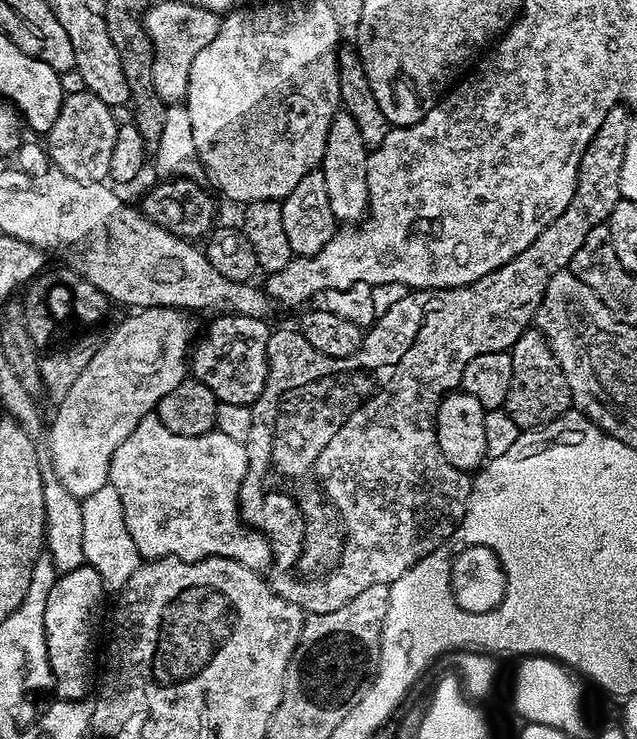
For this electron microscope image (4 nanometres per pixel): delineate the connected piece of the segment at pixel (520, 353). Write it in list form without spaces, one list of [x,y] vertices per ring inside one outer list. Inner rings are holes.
[[[528,327],[510,351],[514,374],[503,410],[508,412],[519,428],[533,428],[536,424],[554,422],[573,407],[566,374],[558,358],[554,358],[546,338],[536,327]]]

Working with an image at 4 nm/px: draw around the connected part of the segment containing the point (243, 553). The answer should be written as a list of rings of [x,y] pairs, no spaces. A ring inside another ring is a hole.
[[[155,414],[143,416],[138,422],[138,426],[134,426],[130,438],[126,438],[126,442],[122,442],[122,446],[118,446],[118,450],[114,450],[114,458],[110,462],[110,474],[108,475],[108,483],[112,484],[113,488],[117,490],[122,500],[122,512],[125,514],[126,528],[130,532],[130,537],[134,540],[141,558],[150,561],[161,560],[164,556],[177,556],[180,560],[193,561],[204,560],[207,556],[221,556],[222,558],[242,562],[242,566],[263,573],[272,563],[272,547],[268,545],[268,540],[263,532],[249,528],[240,517],[240,487],[246,478],[247,465],[248,450],[246,445],[242,442],[234,442],[234,438],[230,438],[227,434],[215,430],[197,436],[174,434],[174,430],[166,430],[166,426],[162,426],[162,422]]]

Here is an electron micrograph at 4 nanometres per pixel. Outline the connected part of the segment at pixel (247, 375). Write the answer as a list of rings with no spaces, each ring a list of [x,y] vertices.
[[[217,315],[204,340],[197,339],[190,352],[190,372],[201,380],[222,404],[255,404],[268,377],[268,340],[273,329],[258,316]]]

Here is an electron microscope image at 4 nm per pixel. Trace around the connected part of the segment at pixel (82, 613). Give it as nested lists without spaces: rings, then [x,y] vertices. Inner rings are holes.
[[[83,564],[61,573],[50,590],[43,626],[46,630],[48,661],[56,680],[55,695],[61,700],[83,701],[90,686],[96,660],[100,624],[104,614],[105,582],[95,568]]]

